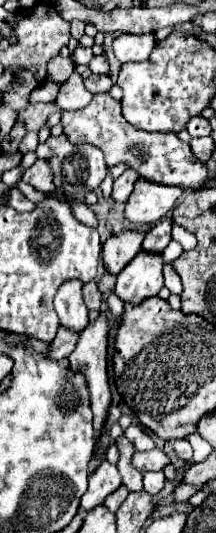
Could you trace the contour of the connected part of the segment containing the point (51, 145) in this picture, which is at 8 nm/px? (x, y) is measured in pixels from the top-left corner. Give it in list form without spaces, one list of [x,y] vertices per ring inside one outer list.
[[[66,134],[50,136],[46,142],[38,144],[36,154],[38,154],[38,158],[46,158],[50,162],[56,188],[58,188],[58,192],[62,192],[66,196],[74,196],[78,192],[98,188],[100,182],[104,180],[106,172],[108,172],[108,166],[104,162],[104,154],[102,154],[100,148],[96,148],[92,144],[72,144],[66,138]]]

